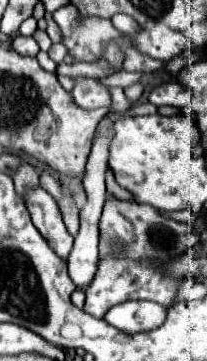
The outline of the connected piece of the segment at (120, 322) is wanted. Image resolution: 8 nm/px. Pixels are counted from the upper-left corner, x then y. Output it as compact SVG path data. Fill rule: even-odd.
M130 300L130 302L122 302L118 306L112 306L104 320L128 334L134 332L148 332L152 328L158 328L164 320L166 320L166 308L158 306L156 302L150 300Z

